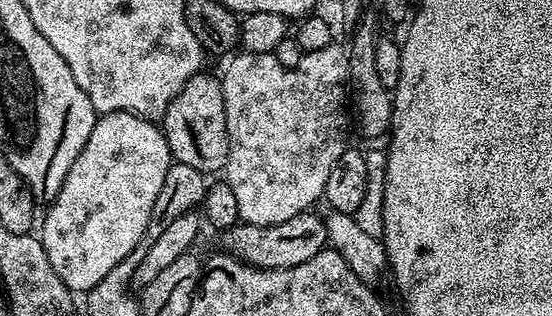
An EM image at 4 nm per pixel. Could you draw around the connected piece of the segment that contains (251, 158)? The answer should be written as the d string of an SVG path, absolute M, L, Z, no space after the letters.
M331 44L317 52L305 53L295 69L284 68L274 54L246 51L237 54L229 59L231 62L220 80L230 141L224 180L236 196L242 222L257 226L284 224L284 220L292 220L292 216L307 213L313 207L310 205L325 195L332 167L348 148L346 129L352 126L348 105L348 54L343 47Z

